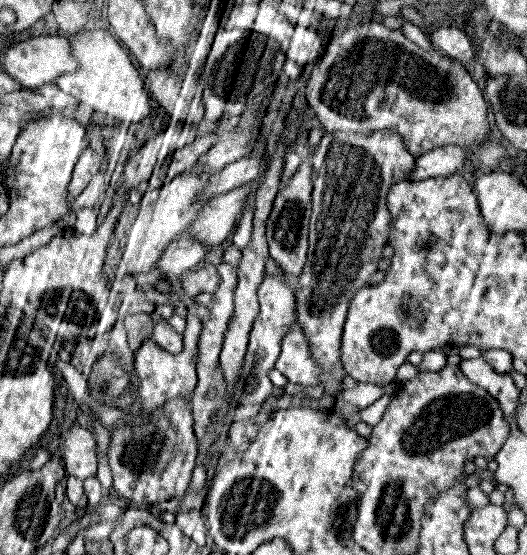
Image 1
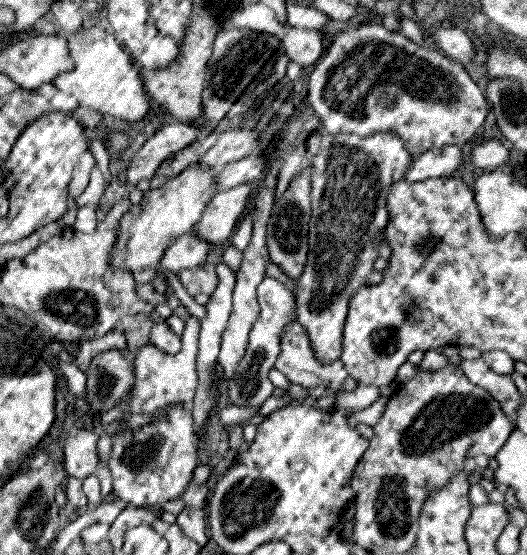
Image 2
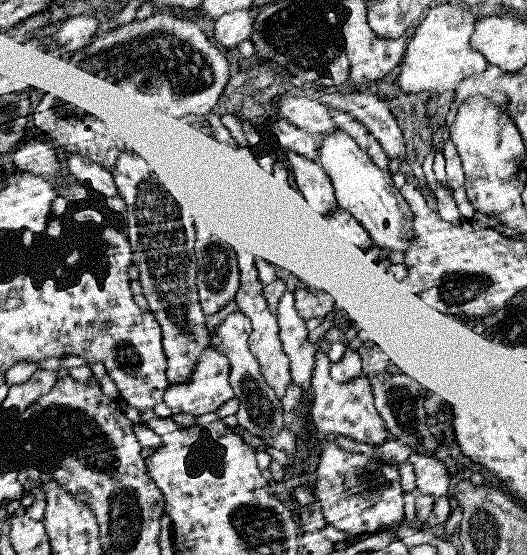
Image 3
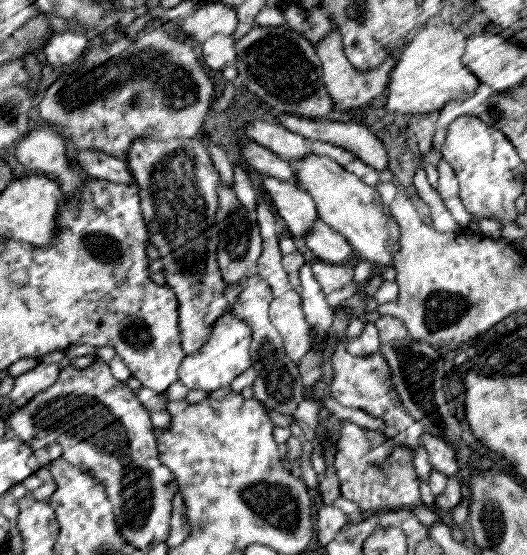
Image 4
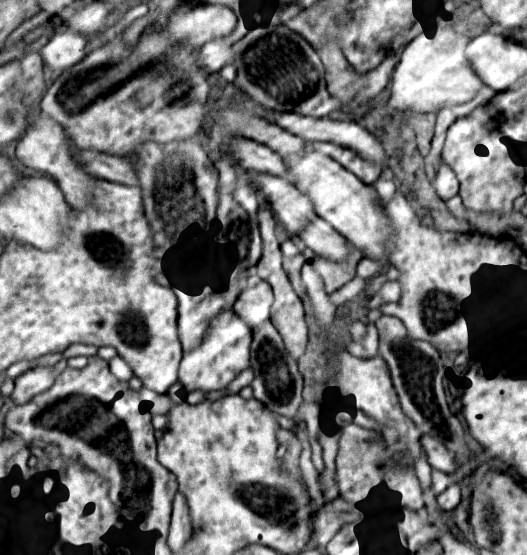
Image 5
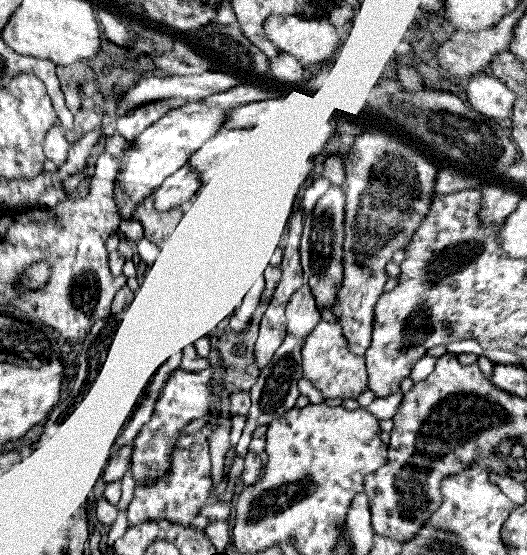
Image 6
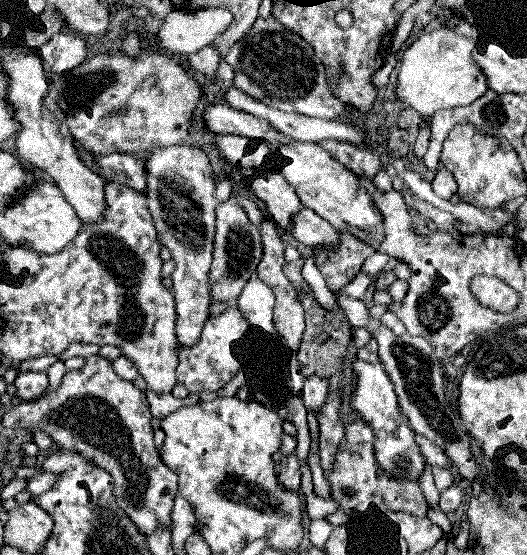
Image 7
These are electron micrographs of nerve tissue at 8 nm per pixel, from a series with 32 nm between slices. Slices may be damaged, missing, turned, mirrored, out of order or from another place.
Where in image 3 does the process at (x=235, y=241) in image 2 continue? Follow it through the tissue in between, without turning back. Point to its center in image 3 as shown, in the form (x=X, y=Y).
(x=267, y=272)

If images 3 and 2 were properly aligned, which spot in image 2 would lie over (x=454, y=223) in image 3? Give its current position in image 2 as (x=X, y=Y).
(x=79, y=234)

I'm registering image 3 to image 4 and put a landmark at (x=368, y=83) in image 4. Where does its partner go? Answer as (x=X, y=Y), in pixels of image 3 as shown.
(x=387, y=52)

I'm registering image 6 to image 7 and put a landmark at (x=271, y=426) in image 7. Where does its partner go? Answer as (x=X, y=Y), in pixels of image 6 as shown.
(x=274, y=432)

